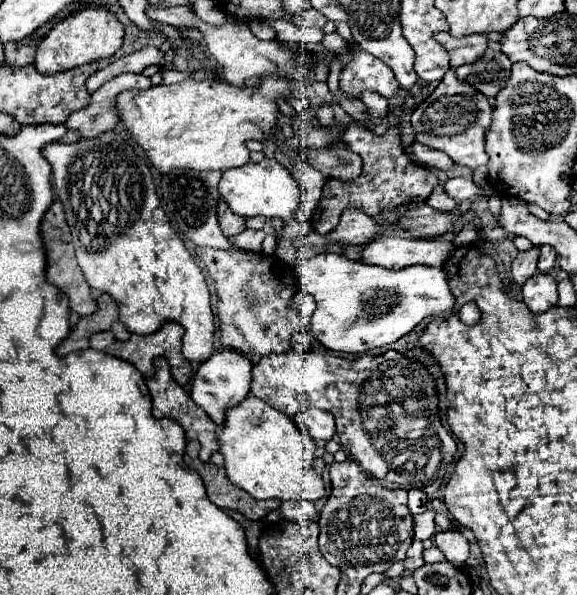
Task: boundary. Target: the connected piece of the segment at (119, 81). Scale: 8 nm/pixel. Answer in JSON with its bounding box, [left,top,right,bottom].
[65,74,151,138]

